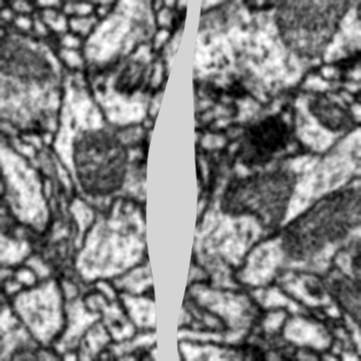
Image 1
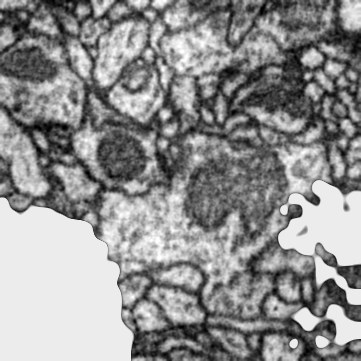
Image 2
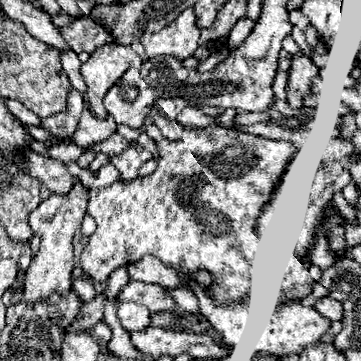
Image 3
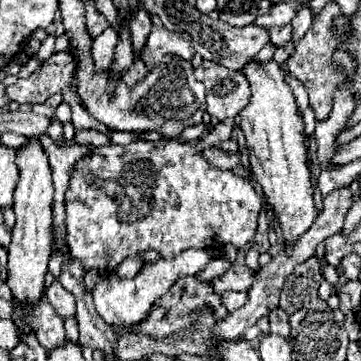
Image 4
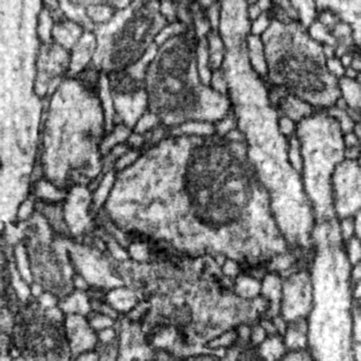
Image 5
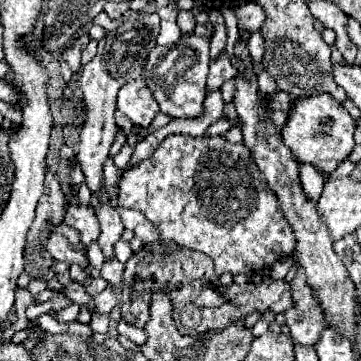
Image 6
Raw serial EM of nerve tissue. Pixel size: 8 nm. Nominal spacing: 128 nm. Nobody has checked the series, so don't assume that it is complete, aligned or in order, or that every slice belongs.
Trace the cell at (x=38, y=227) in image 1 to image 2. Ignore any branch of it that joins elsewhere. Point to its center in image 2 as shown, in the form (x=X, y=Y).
(x=13, y=143)

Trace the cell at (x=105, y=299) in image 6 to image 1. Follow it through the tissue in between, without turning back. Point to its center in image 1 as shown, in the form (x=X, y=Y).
(x=146, y=314)

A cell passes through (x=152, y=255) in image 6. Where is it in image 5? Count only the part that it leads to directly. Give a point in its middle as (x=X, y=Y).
(x=176, y=303)

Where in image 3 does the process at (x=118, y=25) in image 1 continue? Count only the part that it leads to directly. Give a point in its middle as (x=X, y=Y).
(x=111, y=61)

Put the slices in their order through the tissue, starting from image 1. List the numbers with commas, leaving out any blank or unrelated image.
1, 2, 3, 4, 5, 6

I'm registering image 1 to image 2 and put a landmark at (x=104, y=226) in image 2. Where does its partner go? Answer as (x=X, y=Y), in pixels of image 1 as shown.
(x=85, y=225)

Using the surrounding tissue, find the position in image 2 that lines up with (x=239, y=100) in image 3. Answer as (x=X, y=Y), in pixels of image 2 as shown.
(x=261, y=113)

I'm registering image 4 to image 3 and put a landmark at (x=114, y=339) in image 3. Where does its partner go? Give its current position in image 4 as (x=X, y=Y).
(x=241, y=328)

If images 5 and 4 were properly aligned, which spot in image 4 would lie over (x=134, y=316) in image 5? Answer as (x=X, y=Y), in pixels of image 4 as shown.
(x=234, y=314)

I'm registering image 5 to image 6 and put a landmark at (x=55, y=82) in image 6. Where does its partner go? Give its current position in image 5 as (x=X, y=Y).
(x=47, y=78)

